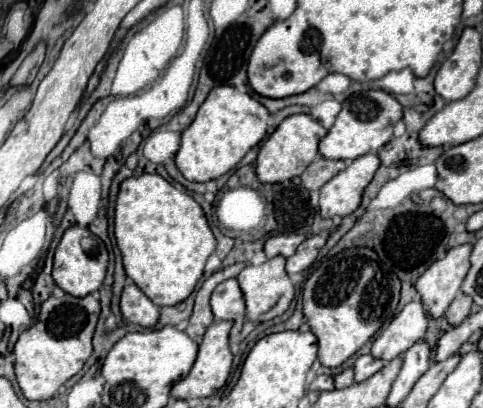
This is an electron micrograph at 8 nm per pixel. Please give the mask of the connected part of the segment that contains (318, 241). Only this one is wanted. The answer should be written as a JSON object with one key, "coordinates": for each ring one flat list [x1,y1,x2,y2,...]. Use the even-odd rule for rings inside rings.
{"coordinates":[[310,236,308,240,304,240,300,244,300,248,296,250,296,254,286,260,286,272,292,276,296,272,302,272,302,270,310,268,324,244,326,244,326,240,322,236]]}

